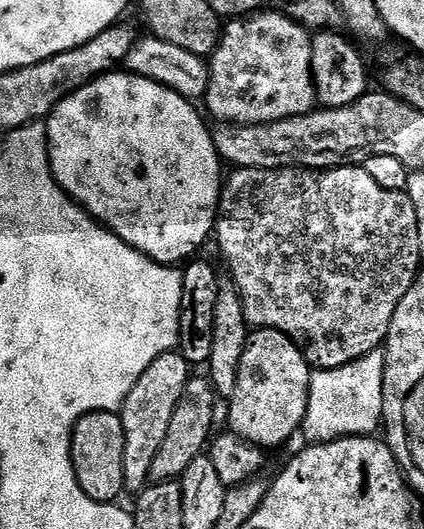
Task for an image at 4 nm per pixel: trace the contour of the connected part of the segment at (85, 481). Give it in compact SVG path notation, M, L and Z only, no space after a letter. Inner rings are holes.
M89 412L83 418L79 418L79 422L73 427L73 465L75 466L75 474L79 486L86 492L89 497L100 504L112 504L118 498L117 495L122 495L125 492L125 479L123 478L123 442L125 435L123 434L123 422L117 412Z

